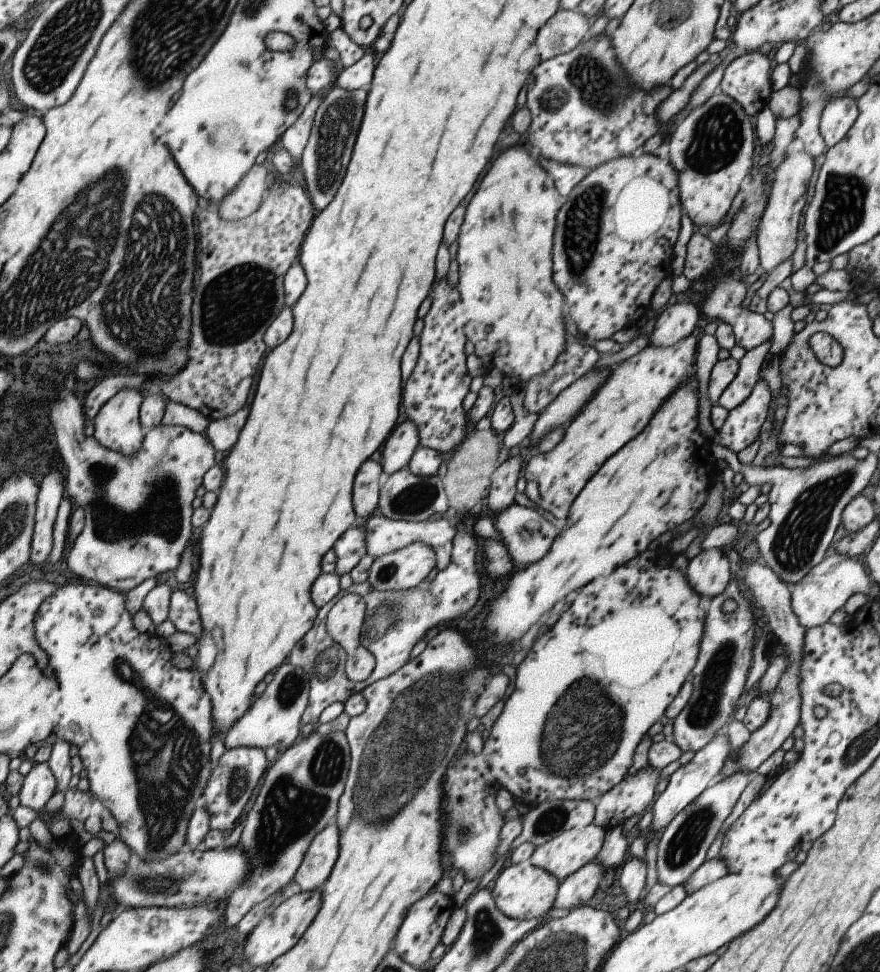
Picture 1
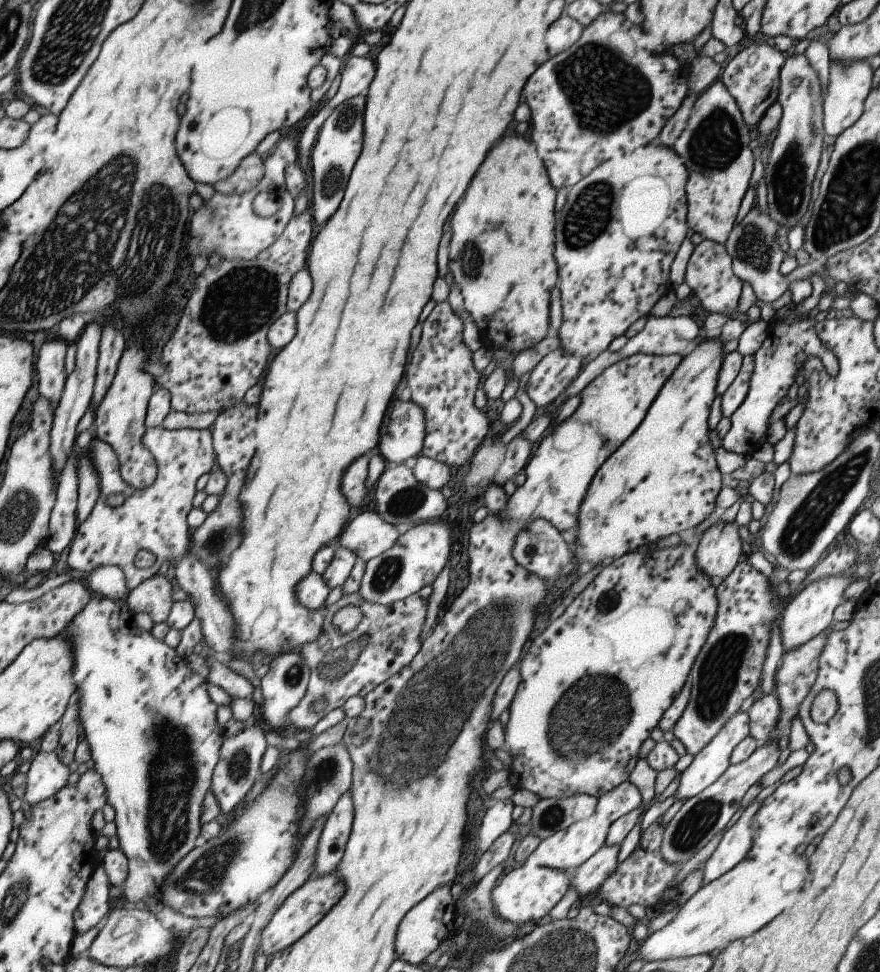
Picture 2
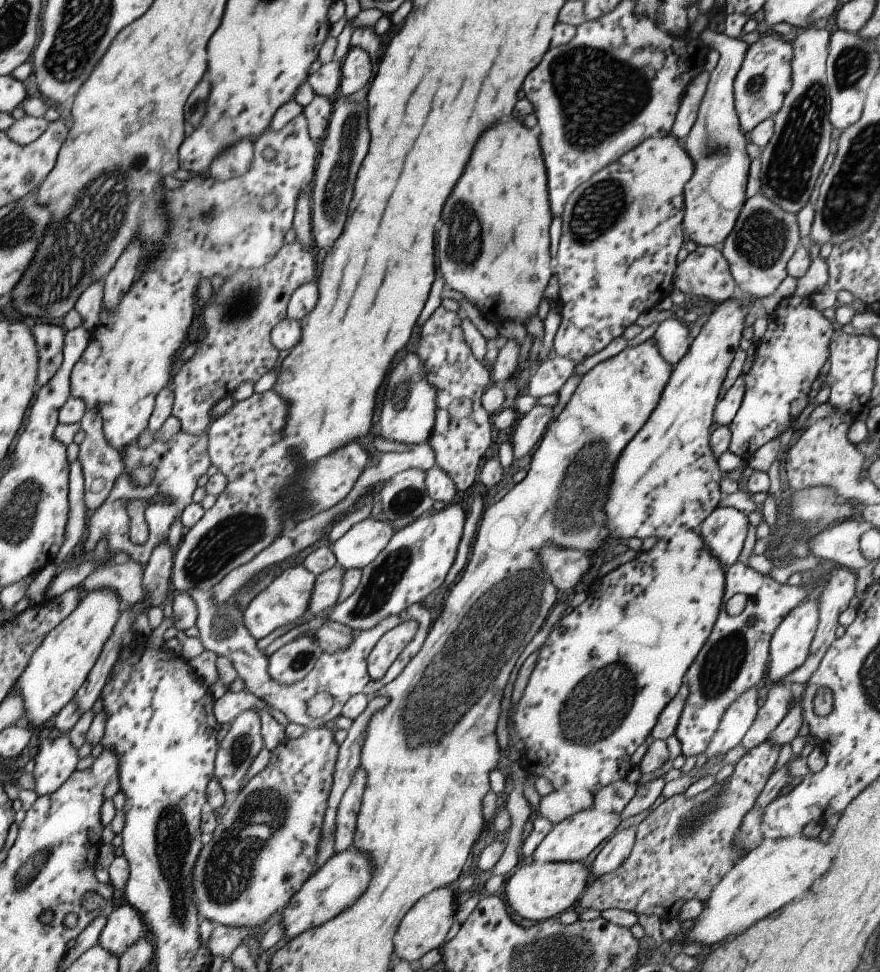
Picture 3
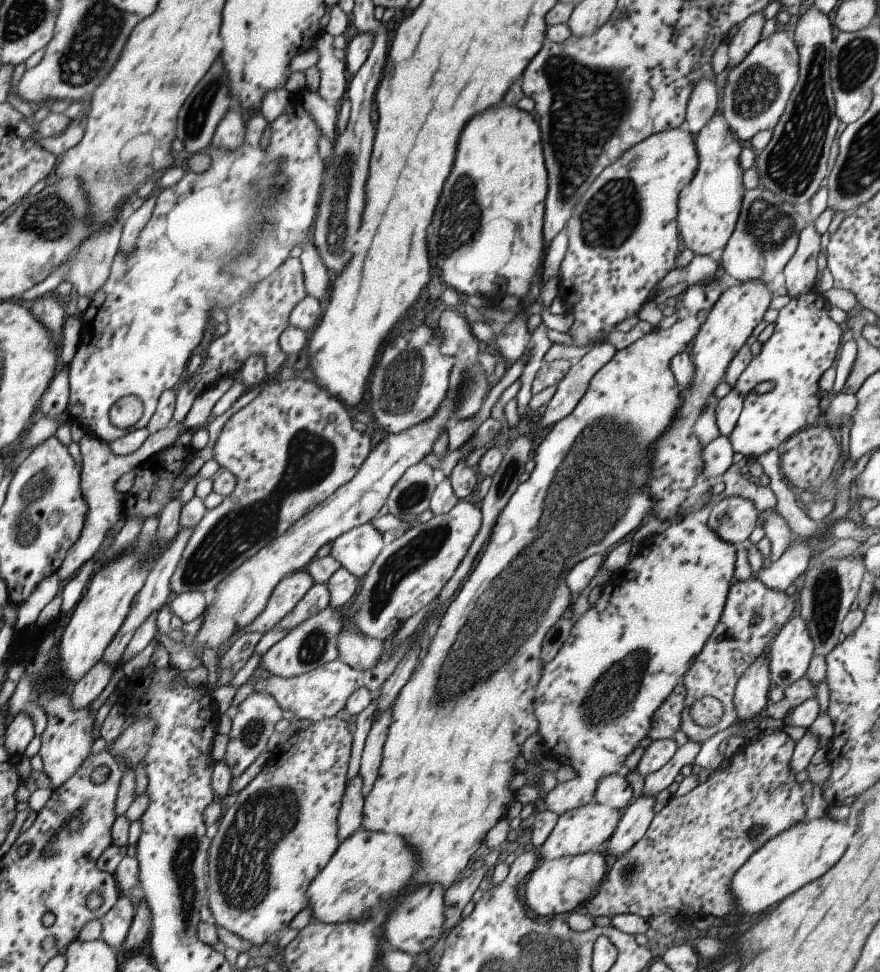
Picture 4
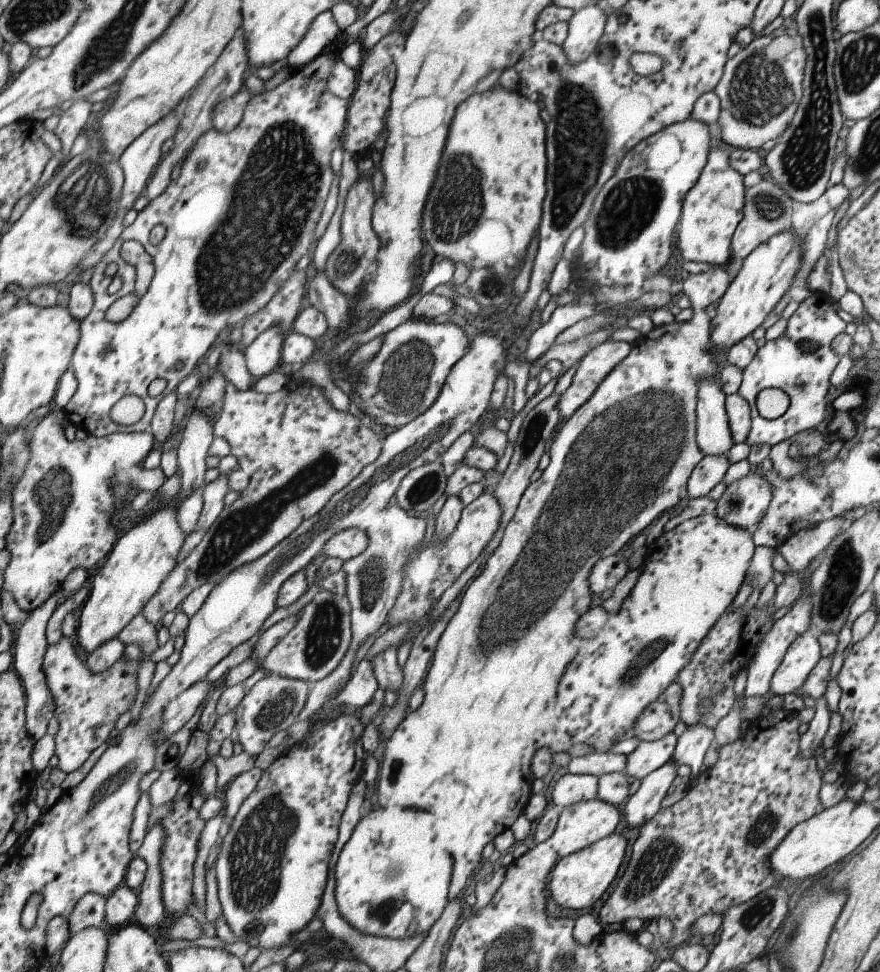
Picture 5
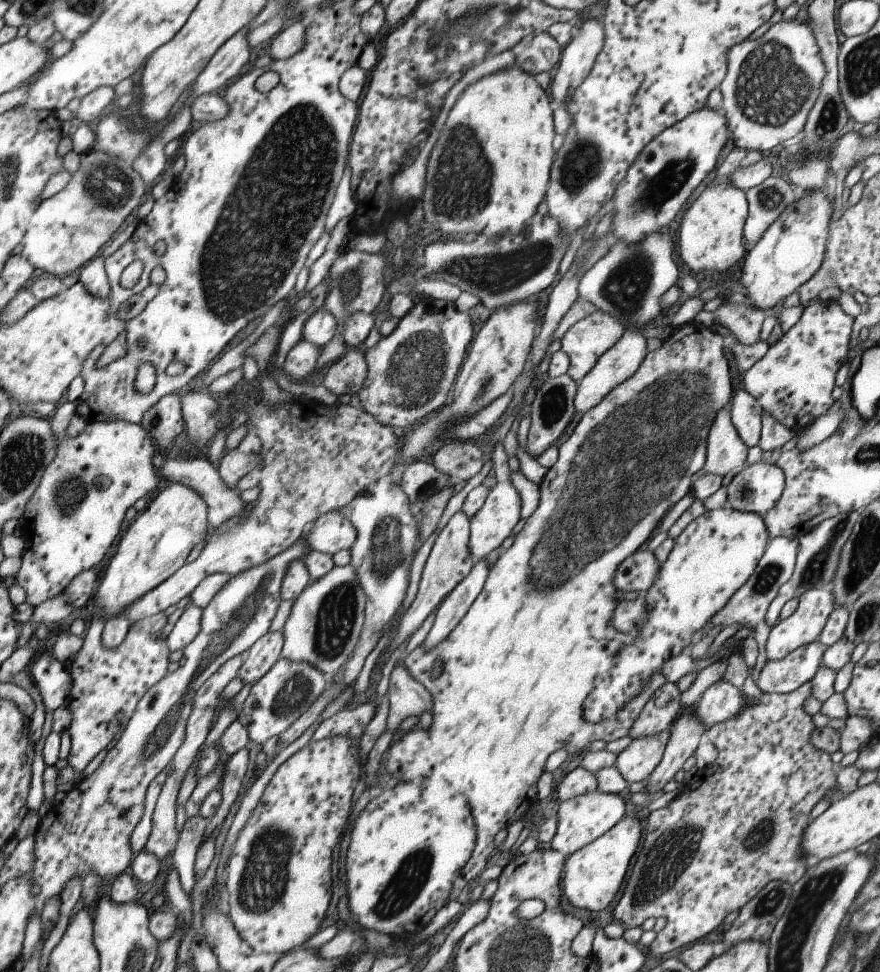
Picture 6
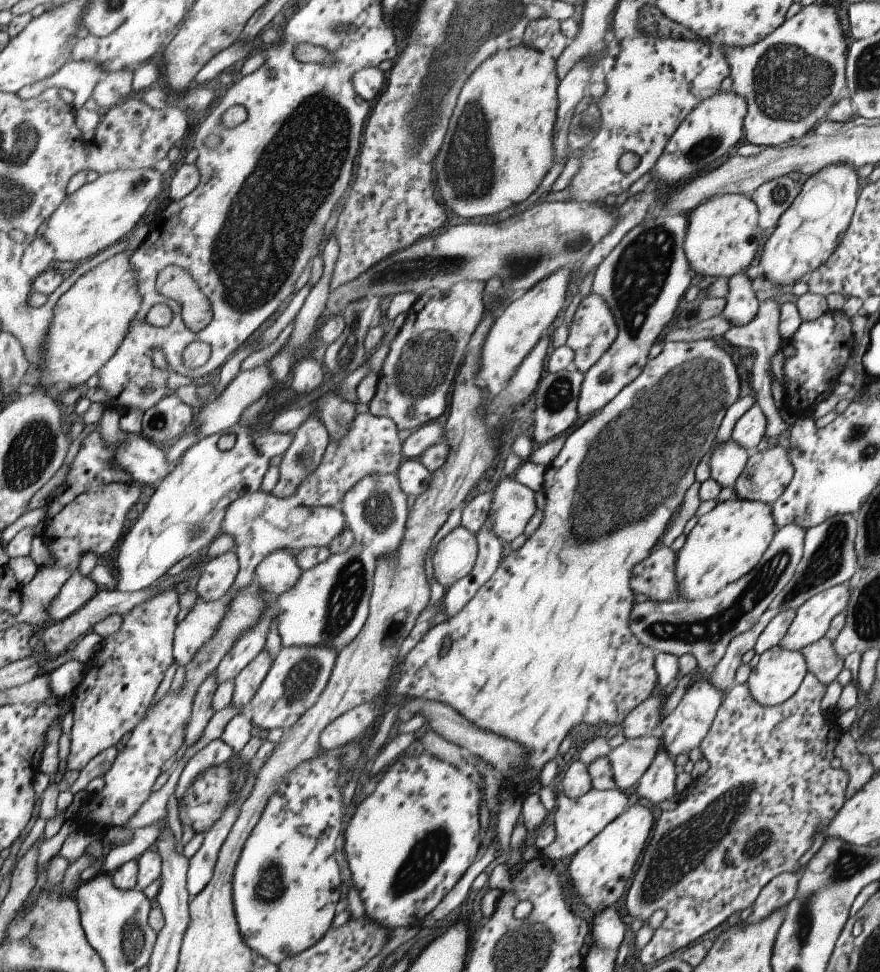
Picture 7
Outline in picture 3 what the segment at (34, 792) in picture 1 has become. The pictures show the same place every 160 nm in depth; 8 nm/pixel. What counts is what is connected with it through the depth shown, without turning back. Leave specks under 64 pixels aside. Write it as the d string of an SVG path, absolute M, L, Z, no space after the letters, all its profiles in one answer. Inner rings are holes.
M49 729L39 731L40 743L38 744L37 754L34 757L34 767L32 775L35 779L34 791L37 796L55 793L73 775L75 764L77 764L77 749L75 749L67 735L57 736L48 739Z

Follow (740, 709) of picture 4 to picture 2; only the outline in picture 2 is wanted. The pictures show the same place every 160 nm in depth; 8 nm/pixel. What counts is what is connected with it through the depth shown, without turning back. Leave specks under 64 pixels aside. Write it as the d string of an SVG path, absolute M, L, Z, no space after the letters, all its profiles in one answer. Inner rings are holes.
M734 712L726 723L717 731L717 734L698 752L694 754L691 764L680 772L678 785L673 796L676 800L680 798L691 798L709 786L729 766L729 754L731 750L748 735L747 712Z

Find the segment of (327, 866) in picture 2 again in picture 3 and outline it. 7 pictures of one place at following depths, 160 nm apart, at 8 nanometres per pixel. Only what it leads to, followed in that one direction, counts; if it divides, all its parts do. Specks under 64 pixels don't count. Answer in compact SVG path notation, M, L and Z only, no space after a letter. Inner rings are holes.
M358 765L354 770L351 782L340 798L336 808L334 852L345 850L353 842L357 813L365 788L366 772Z

